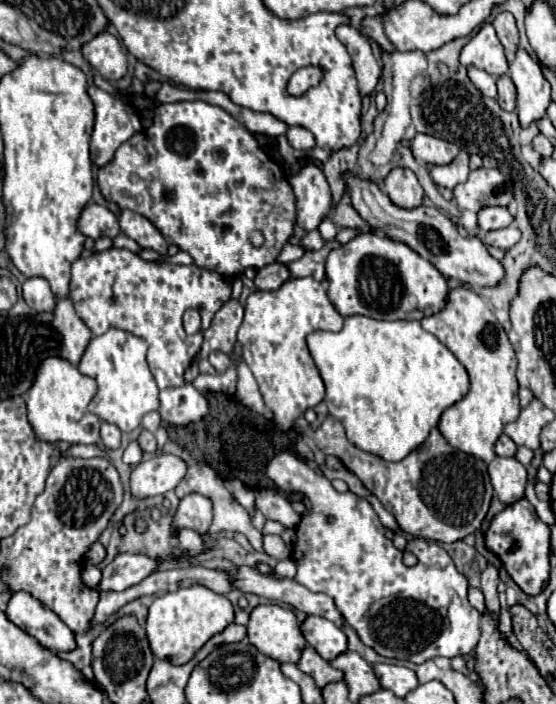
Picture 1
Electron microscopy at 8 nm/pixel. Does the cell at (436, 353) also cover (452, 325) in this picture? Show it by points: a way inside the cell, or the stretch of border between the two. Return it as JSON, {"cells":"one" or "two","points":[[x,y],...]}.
{"cells":"two","points":[[420,322],[428,333],[435,335],[440,343],[443,343],[452,351],[456,359],[464,365],[469,376]]}

